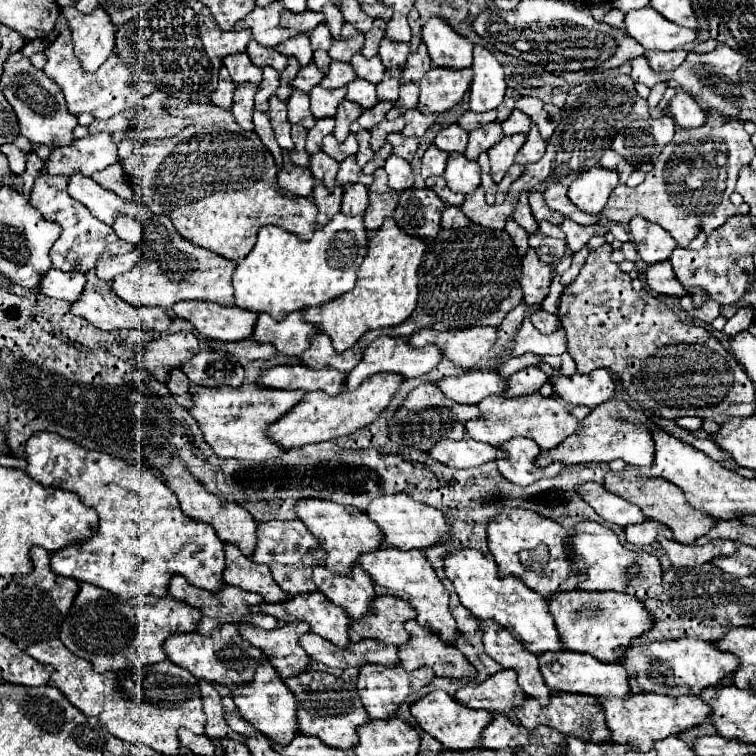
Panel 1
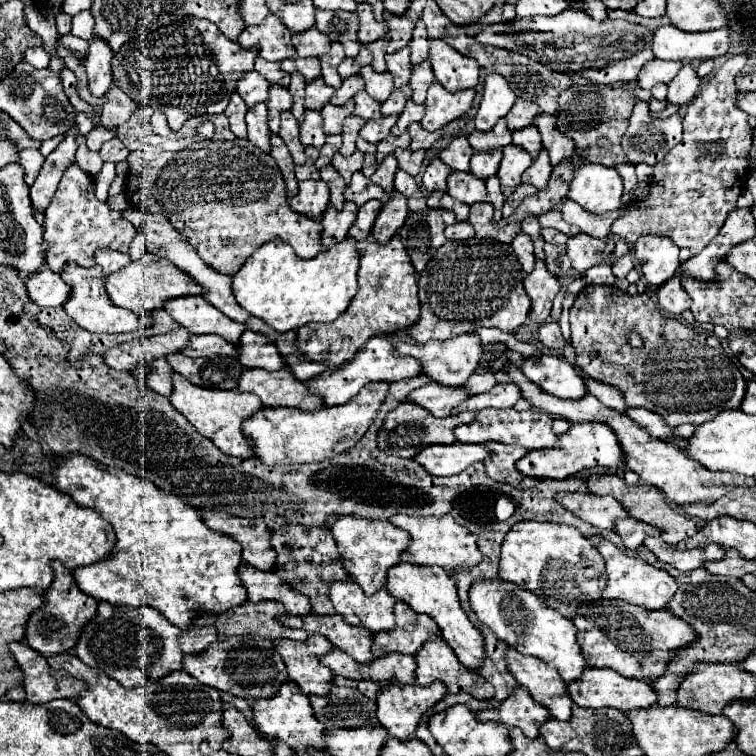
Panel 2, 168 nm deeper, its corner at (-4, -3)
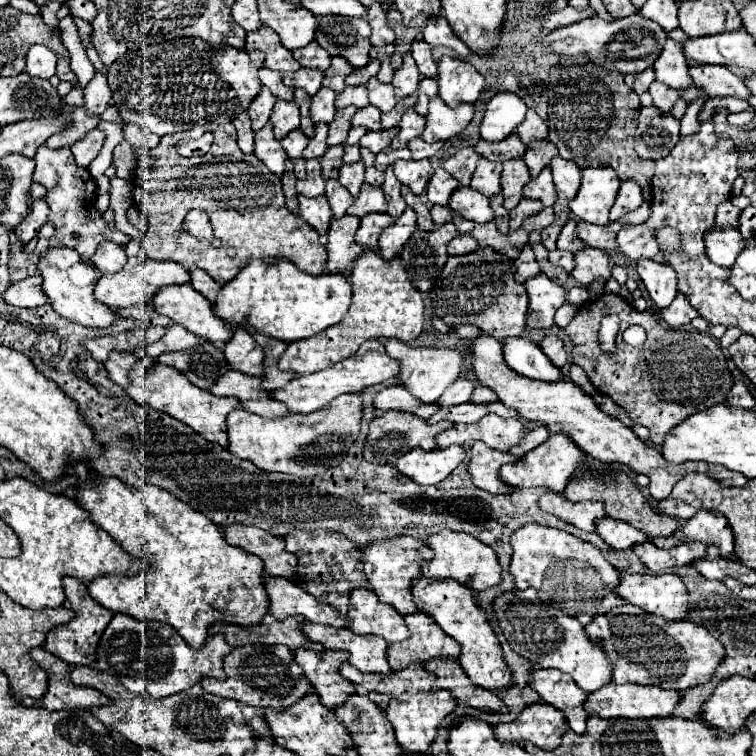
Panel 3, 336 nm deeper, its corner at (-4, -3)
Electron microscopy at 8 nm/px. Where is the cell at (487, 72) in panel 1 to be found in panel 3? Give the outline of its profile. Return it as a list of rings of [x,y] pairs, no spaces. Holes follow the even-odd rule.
[[[495,93],[481,121],[481,137],[487,141],[505,139],[525,119],[525,111],[525,103],[515,93]]]

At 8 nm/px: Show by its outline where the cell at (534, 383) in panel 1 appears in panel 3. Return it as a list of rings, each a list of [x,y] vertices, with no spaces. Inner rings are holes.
[[[469,401],[469,403],[455,405],[455,407],[443,407],[431,419],[427,419],[427,423],[439,423],[441,419],[447,419],[451,423],[475,423],[477,419],[481,419],[483,415],[489,413],[489,405],[491,403]]]

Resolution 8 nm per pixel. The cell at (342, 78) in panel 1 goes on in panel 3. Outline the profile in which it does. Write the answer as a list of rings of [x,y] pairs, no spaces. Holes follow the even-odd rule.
[[[353,85],[353,87],[345,87],[337,99],[335,99],[335,107],[337,109],[343,109],[347,105],[353,105],[353,107],[365,107],[369,105],[369,99],[367,99],[367,91],[365,91],[365,85]]]

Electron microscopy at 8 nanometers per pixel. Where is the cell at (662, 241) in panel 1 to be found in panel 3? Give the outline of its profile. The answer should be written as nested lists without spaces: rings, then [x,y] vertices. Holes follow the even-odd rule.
[[[641,257],[637,261],[637,273],[645,285],[645,289],[649,291],[653,303],[663,309],[667,307],[675,295],[677,295],[677,275],[673,271],[673,267],[669,267],[667,263],[657,263],[653,259]]]

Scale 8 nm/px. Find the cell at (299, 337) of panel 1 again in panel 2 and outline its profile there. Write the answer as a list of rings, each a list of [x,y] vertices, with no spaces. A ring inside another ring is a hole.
[[[249,329],[243,331],[239,339],[239,363],[249,369],[265,369],[265,371],[277,371],[285,367],[275,343],[271,343],[265,335],[253,333]]]

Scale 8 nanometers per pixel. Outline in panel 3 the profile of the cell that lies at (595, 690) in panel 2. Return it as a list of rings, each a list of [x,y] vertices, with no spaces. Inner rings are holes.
[[[607,683],[607,687],[601,687],[601,691],[593,691],[585,699],[585,711],[589,715],[599,715],[605,719],[613,717],[627,717],[627,719],[651,719],[651,717],[667,717],[673,713],[675,705],[679,701],[677,691],[665,691],[659,687],[637,687],[633,683],[617,685]]]

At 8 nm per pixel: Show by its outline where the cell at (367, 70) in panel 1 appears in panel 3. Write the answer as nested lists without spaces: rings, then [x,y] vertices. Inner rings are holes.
[[[371,77],[367,81],[367,89],[369,89],[369,103],[379,107],[381,111],[391,111],[397,105],[391,83],[381,83],[375,77]]]

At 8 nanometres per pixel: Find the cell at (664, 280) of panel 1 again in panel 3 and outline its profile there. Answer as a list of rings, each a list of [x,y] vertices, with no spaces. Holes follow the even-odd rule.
[[[677,293],[677,297],[673,299],[673,303],[669,307],[665,307],[665,311],[661,311],[661,317],[665,319],[665,323],[673,329],[687,325],[693,317],[697,317],[697,311],[691,307],[689,299],[685,299],[685,295]]]

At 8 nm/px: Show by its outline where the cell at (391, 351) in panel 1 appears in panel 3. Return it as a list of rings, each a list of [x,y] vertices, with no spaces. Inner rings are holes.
[[[367,339],[353,357],[339,361],[329,369],[323,369],[323,371],[317,371],[317,373],[311,373],[305,377],[299,375],[293,381],[289,381],[283,389],[273,391],[271,395],[275,399],[287,403],[289,411],[293,411],[293,413],[313,413],[343,393],[361,393],[363,389],[367,389],[371,385],[385,383],[385,381],[397,377],[397,371],[399,371],[399,363],[385,353],[383,343],[377,339]]]

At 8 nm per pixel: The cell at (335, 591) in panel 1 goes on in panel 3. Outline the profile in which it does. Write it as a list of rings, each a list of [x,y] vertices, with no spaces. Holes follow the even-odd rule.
[[[369,589],[349,593],[349,629],[353,633],[381,635],[387,643],[399,643],[409,637],[409,629],[395,607],[381,603]]]

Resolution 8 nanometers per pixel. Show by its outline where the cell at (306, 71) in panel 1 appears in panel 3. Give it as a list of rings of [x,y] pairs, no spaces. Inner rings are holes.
[[[321,87],[321,91],[317,91],[317,95],[311,97],[311,121],[313,123],[331,123],[333,121],[333,115],[335,115],[335,107],[333,107],[333,101],[335,101],[335,91],[333,89],[327,89],[327,87]]]

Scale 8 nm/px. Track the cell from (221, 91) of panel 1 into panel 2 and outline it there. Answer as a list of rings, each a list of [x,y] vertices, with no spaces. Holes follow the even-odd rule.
[[[233,93],[231,95],[231,101],[225,109],[225,115],[231,123],[231,131],[235,133],[235,137],[239,139],[247,139],[247,129],[245,129],[245,113],[247,113],[247,107],[245,107],[245,101],[241,99],[241,95]]]

